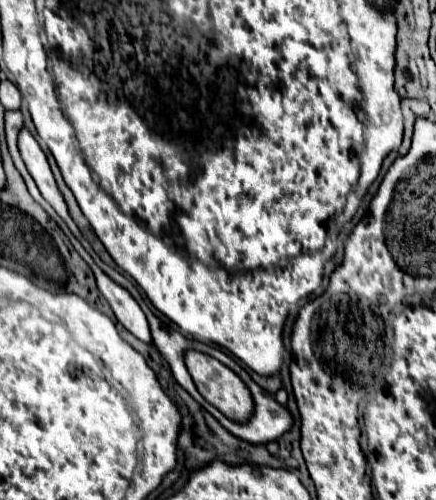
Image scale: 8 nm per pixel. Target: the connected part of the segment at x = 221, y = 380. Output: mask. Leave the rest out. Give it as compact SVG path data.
M185 351L183 355L185 367L189 371L189 375L193 377L198 391L211 405L215 405L223 415L227 415L233 421L247 421L251 411L254 409L253 398L249 395L249 389L245 383L241 383L241 379L223 363L219 363L217 359L213 359L207 353L201 351Z

